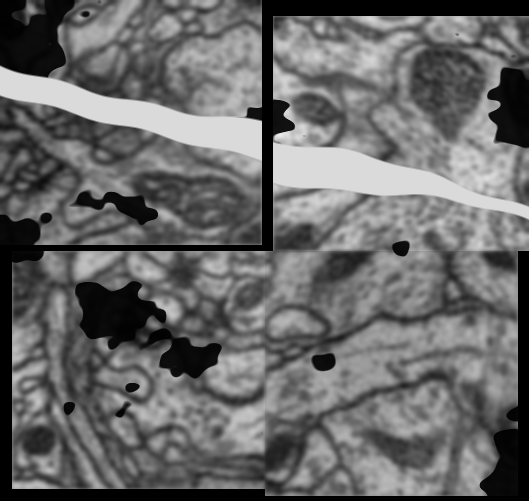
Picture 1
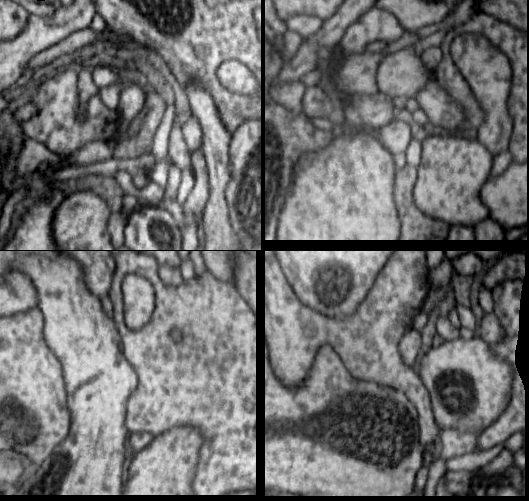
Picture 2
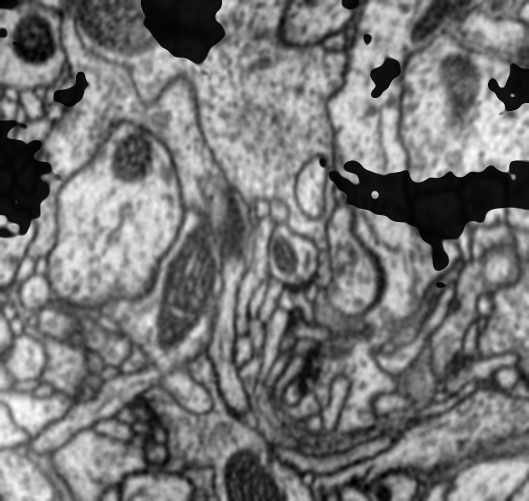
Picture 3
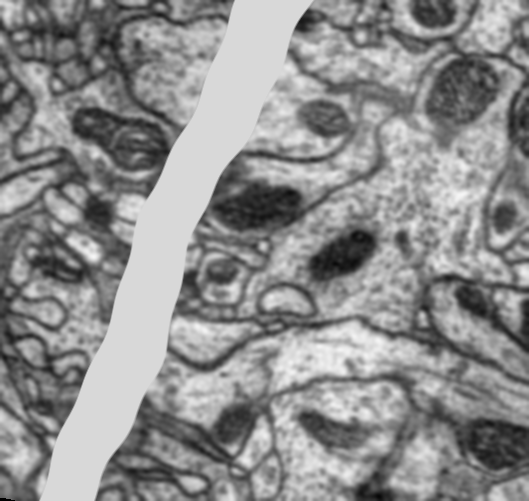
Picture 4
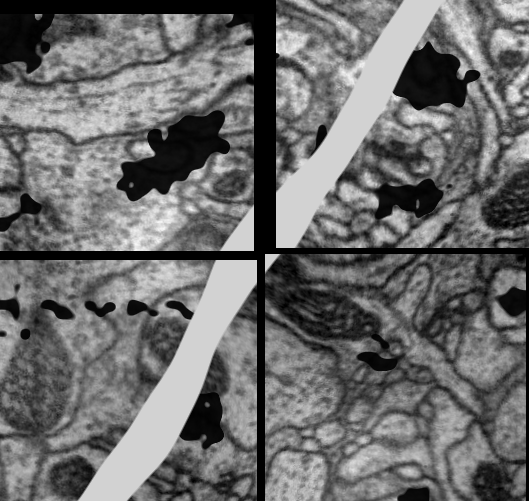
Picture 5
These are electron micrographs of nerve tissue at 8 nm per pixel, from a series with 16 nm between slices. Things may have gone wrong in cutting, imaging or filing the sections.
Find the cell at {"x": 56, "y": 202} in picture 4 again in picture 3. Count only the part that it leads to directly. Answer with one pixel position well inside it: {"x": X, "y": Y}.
{"x": 251, "y": 369}

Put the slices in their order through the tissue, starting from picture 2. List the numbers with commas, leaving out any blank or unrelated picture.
2, 3, 5, 1, 4

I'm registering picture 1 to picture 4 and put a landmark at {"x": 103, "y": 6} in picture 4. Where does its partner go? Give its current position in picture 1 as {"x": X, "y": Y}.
{"x": 144, "y": 48}

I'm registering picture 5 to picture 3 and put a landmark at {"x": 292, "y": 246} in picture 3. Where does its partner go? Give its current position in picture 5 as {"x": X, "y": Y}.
{"x": 220, "y": 176}

